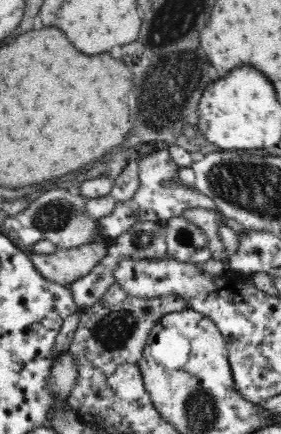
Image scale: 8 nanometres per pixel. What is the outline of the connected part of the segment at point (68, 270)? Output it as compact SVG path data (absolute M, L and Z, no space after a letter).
M96 240L73 248L58 248L49 254L34 254L30 259L42 277L69 286L96 267L106 254L103 242Z

